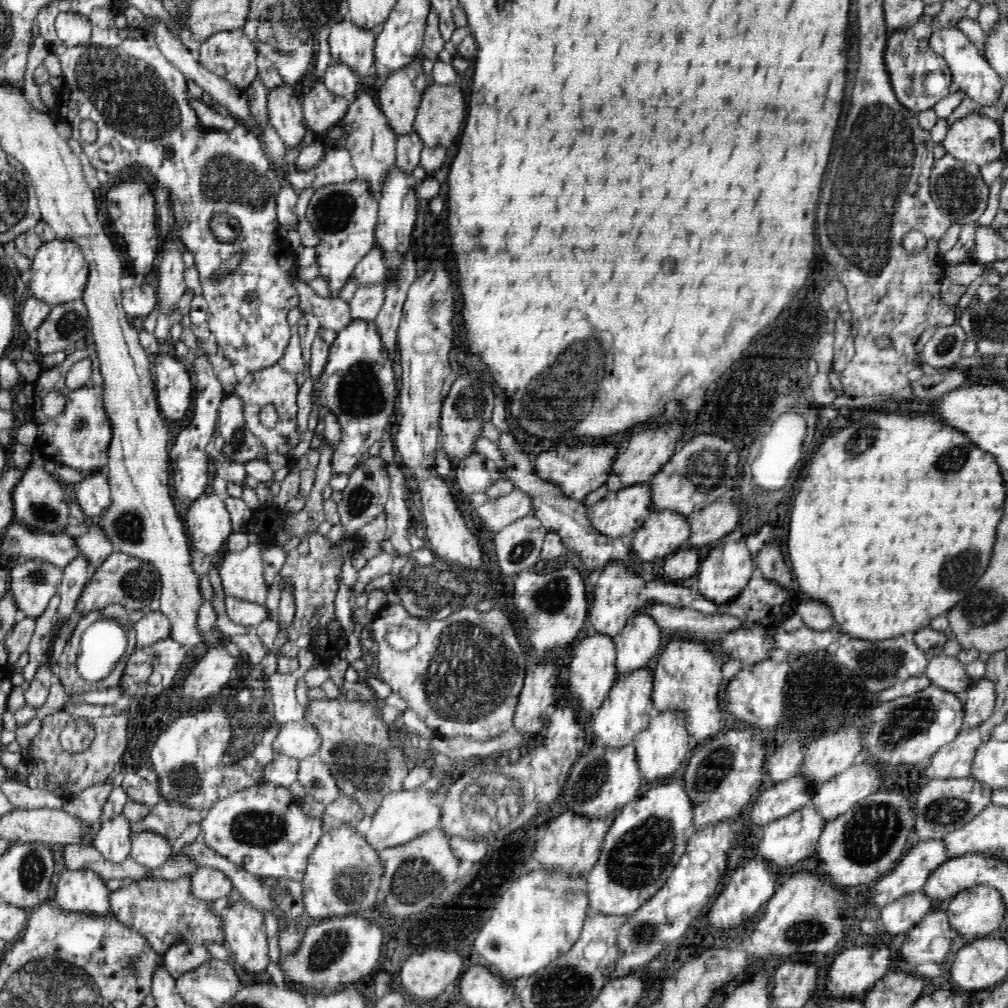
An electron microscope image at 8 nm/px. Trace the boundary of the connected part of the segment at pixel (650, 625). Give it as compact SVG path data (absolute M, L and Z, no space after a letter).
M639 611L631 615L622 632L613 638L618 675L624 678L646 669L658 655L660 640L662 633L656 621Z

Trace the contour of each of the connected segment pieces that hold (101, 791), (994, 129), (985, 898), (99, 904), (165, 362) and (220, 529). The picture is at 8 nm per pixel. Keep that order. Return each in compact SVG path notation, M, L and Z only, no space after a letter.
M108 777L100 784L85 788L82 792L64 801L62 809L74 816L83 820L85 824L94 826L98 820L103 817L103 809L112 792L112 777Z
M968 114L965 118L956 120L947 128L943 145L948 154L975 170L976 166L987 165L998 159L1004 159L1002 131L997 120L992 120L984 114Z
M988 885L975 886L959 892L949 902L946 915L956 939L960 934L984 937L1004 920L1005 904L1000 893Z
M65 869L56 884L55 904L64 914L104 916L109 912L106 881L90 871Z
M159 352L155 355L155 393L162 417L178 420L192 404L192 382L186 366L175 355Z
M206 492L188 507L185 528L193 552L202 558L214 558L233 534L230 514L224 500Z

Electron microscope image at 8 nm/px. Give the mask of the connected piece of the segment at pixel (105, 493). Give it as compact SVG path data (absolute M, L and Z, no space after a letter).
M105 471L92 472L74 484L76 502L87 521L99 519L110 506L111 490Z

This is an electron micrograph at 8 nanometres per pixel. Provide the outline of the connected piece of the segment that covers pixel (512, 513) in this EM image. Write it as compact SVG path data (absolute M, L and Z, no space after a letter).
M515 488L507 495L489 498L475 511L488 531L498 533L514 521L532 515L532 501L528 493Z

